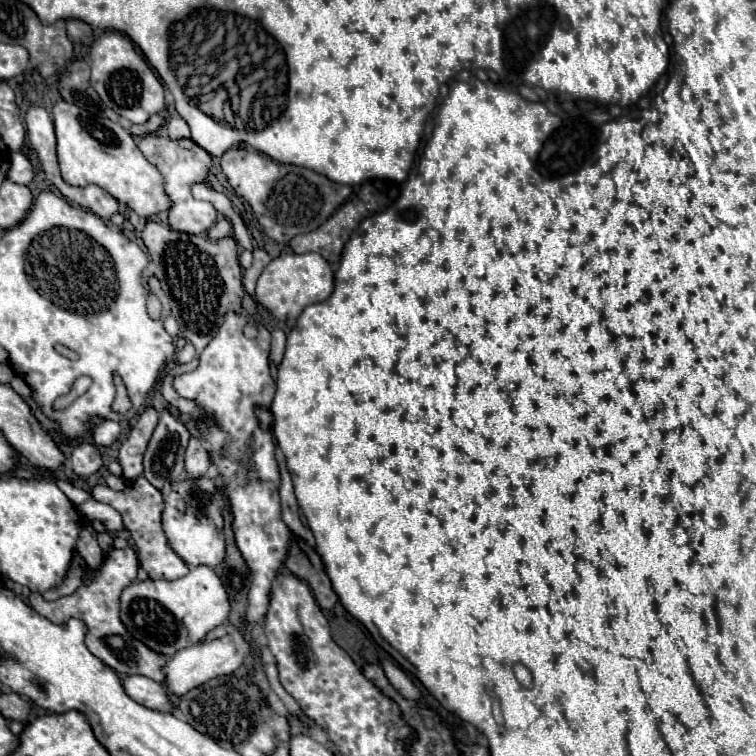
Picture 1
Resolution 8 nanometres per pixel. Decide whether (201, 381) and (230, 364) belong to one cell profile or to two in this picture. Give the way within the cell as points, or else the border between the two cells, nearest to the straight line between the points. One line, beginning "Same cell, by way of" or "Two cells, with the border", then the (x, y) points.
Same cell, by way of (202, 380)

